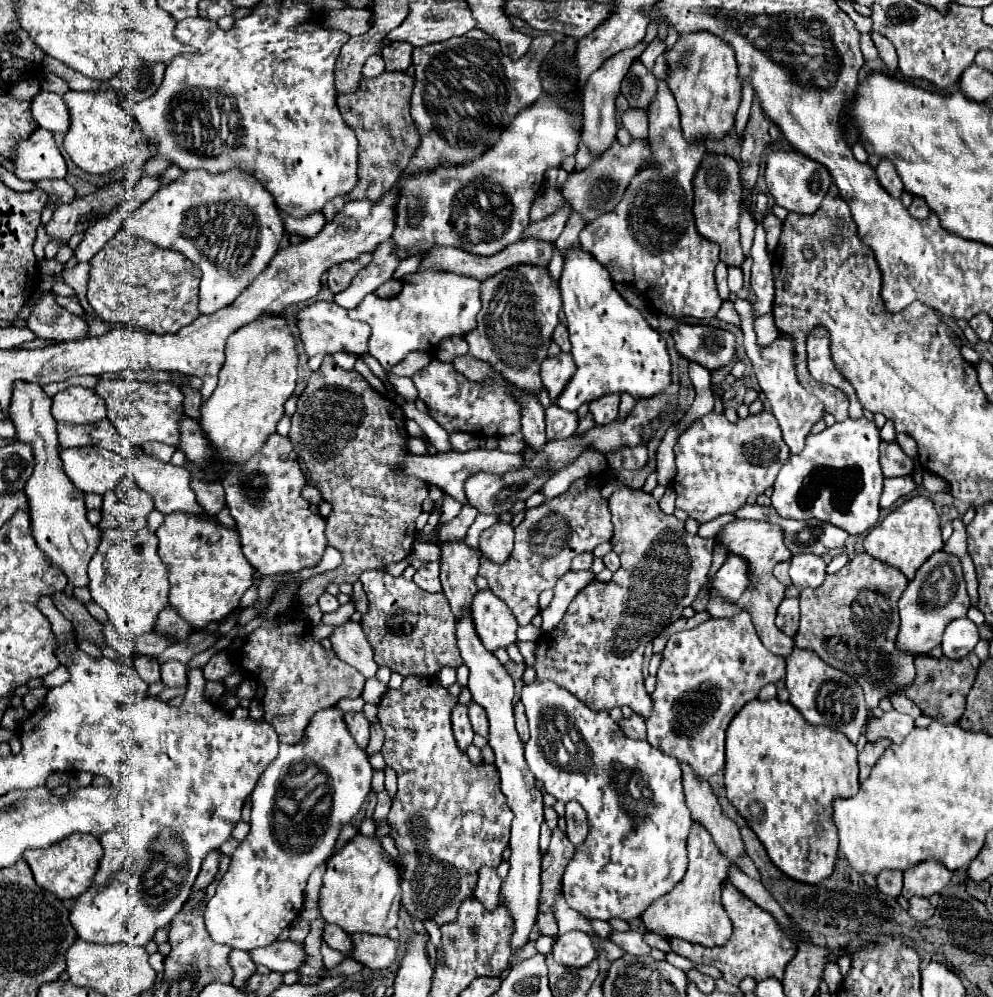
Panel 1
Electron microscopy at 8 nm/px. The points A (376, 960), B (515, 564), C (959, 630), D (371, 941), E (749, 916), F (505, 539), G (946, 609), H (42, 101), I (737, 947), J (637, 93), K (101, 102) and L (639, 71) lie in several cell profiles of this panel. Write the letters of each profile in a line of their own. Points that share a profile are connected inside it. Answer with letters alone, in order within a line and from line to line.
A D
B
C
E I
F
G
H
J L
K

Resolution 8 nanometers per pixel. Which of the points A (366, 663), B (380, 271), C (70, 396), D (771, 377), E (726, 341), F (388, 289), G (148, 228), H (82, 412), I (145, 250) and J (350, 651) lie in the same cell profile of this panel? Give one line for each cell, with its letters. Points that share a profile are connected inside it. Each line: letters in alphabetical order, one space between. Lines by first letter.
A J
B
C H
D
E
F
G
I

